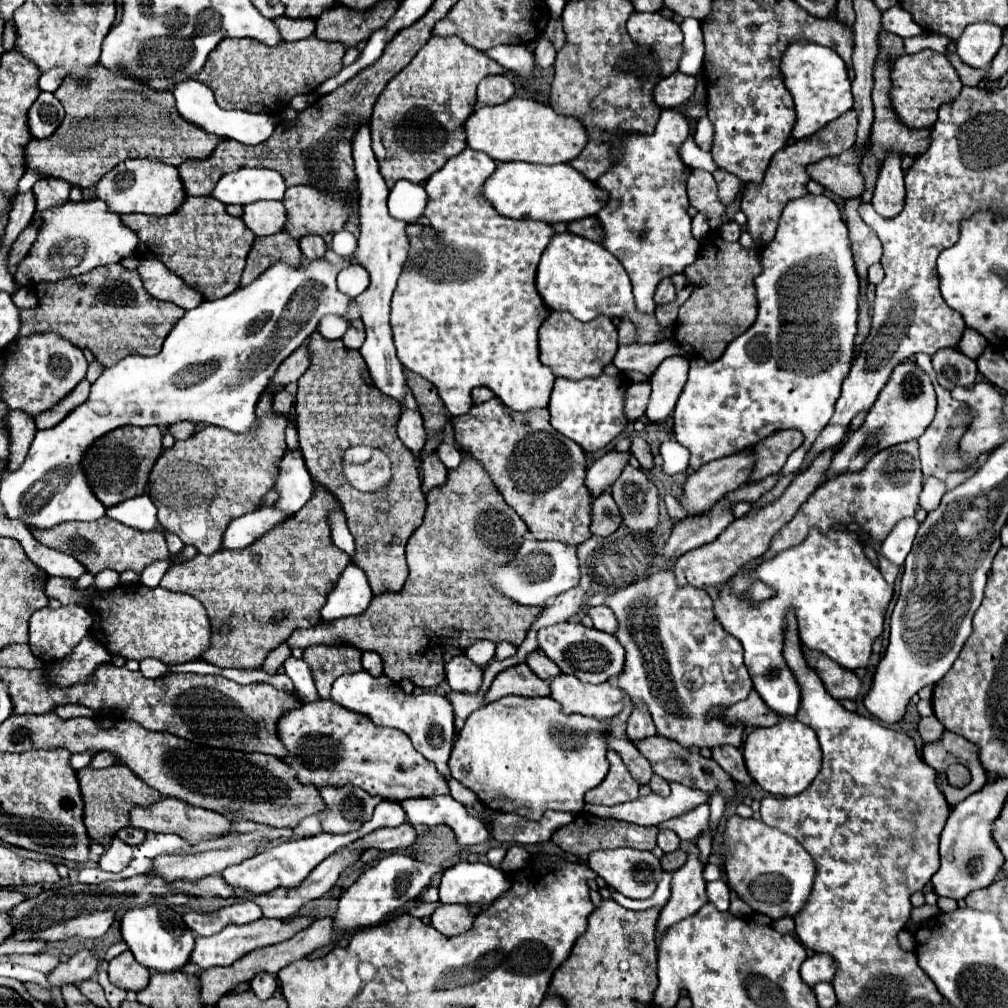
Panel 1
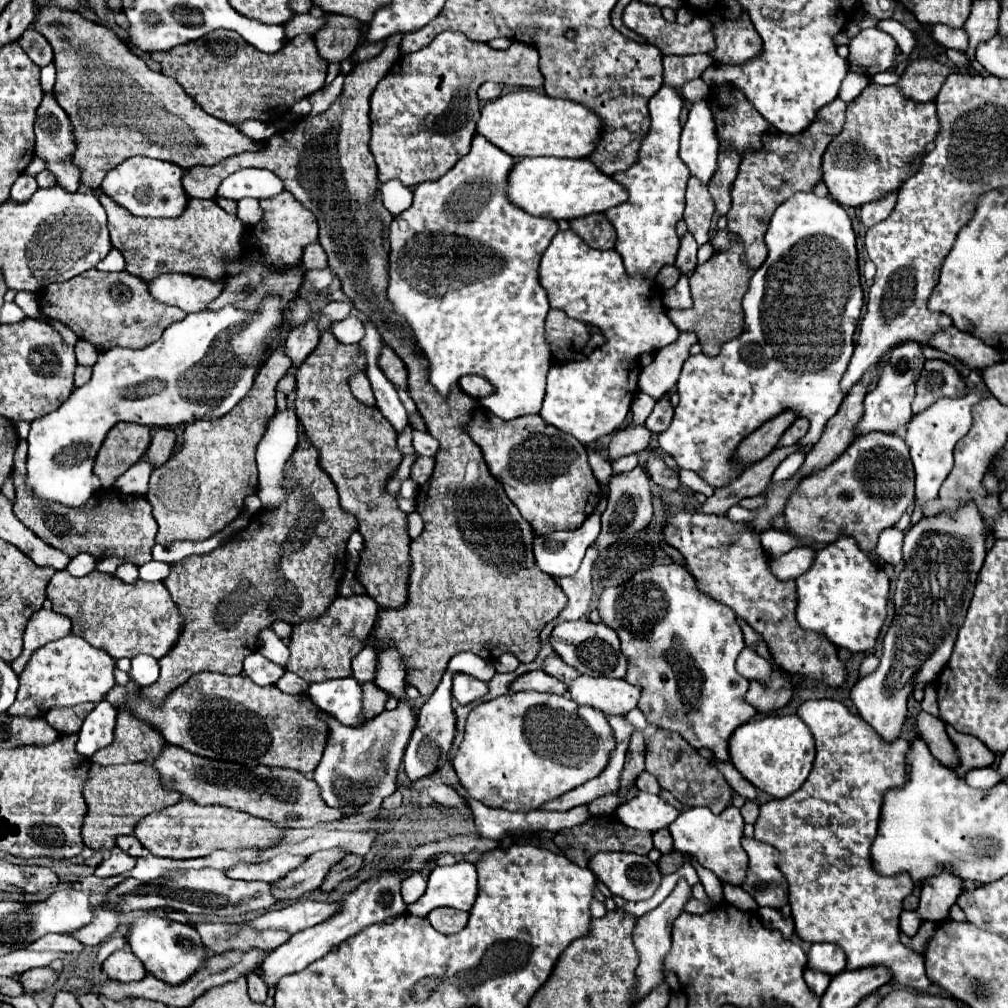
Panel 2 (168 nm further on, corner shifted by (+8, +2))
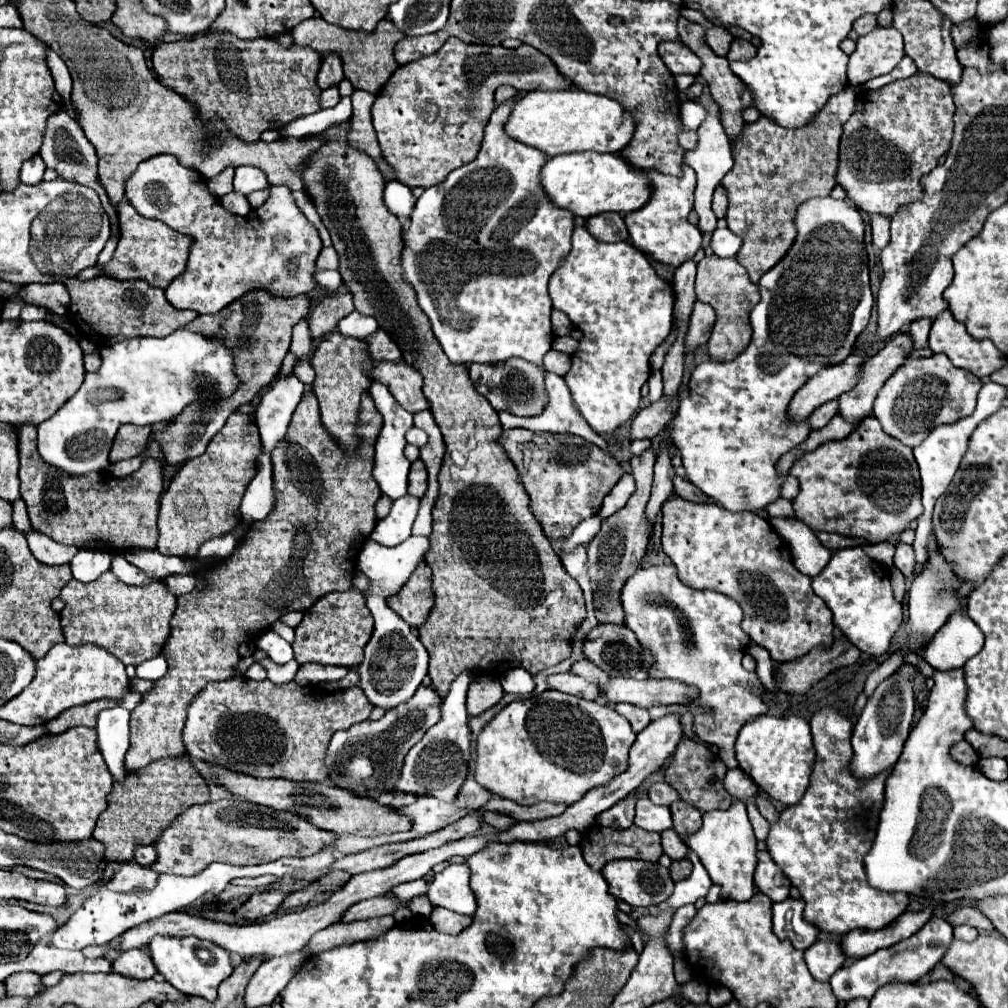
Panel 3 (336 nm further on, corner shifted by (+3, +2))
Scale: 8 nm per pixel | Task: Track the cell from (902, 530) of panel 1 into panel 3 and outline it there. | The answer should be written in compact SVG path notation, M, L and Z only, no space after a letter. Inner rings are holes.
M896 543L894 565L896 565L904 575L912 575L912 573L914 573L914 551L912 551L912 545Z

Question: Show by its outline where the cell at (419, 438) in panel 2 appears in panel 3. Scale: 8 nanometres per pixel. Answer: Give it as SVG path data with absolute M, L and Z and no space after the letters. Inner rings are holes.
M412 427L410 433L406 433L406 441L412 443L412 445L416 445L416 447L424 447L428 443L428 435L422 429Z

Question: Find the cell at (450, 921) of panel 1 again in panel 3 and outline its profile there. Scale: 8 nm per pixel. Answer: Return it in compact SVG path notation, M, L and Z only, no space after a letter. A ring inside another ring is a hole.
M434 907L430 915L430 923L434 925L436 931L448 933L448 935L458 935L462 929L466 929L472 923L472 917L460 915L454 911L446 911L444 907Z

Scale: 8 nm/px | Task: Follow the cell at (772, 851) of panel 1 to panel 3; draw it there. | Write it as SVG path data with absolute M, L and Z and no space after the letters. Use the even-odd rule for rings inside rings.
M758 851L758 867L754 871L754 883L760 893L770 897L772 903L784 901L790 895L790 881L774 865L772 857L766 851Z

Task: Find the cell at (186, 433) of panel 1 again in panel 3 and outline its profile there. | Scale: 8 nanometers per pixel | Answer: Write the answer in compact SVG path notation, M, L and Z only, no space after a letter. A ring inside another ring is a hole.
M18 427L18 447L20 447L20 495L26 501L28 517L34 529L42 531L50 539L62 545L74 545L78 549L98 549L106 553L128 553L132 549L156 549L158 541L158 507L162 493L162 461L146 457L142 467L128 477L114 477L110 473L92 473L88 477L72 479L58 469L50 469L36 451L36 427Z

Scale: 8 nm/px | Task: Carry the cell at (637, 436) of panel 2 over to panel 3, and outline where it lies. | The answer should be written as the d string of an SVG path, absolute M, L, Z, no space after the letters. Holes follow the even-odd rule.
M662 397L658 403L644 407L634 417L630 427L630 441L652 439L666 427L666 421L670 421L670 409L666 409L666 399Z

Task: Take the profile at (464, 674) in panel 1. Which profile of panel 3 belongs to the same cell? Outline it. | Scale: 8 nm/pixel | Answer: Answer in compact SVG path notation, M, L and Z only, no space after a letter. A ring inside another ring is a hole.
M488 675L476 677L468 689L468 701L466 709L468 715L480 715L482 711L496 705L504 695L504 689L500 687L498 679L492 679Z

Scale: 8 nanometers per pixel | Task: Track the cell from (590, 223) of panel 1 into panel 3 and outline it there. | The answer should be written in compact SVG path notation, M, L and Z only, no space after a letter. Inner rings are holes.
M600 213L586 221L586 229L592 237L604 243L628 241L628 229L624 225L622 215L618 213Z

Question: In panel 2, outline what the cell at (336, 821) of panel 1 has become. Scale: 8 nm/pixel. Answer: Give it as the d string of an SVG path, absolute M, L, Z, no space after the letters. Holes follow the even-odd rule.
M399 701L399 705L393 711L383 711L359 727L341 725L337 719L333 719L329 715L327 715L327 723L329 723L327 747L323 751L323 757L317 765L317 769L313 771L313 779L321 787L323 801L329 807L341 809L345 815L377 811L381 807L381 801L397 791L397 771L401 765L403 751L405 751L405 747L411 739L411 733L417 725L417 709L413 707L411 701Z

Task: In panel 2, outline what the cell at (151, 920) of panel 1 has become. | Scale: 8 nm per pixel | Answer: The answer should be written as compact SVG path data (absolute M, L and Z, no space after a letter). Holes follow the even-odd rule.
M159 915L139 917L129 929L129 945L131 951L141 959L145 969L169 985L179 985L187 981L193 973L197 973L197 969L205 967L207 959L207 951L201 943L201 937L191 925L175 923Z

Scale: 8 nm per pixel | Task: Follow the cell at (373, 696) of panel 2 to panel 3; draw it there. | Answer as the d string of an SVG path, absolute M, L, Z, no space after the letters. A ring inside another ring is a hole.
M230 677L226 681L210 681L194 695L188 705L182 739L190 757L218 763L238 773L294 781L326 781L324 755L332 733L366 721L372 709L374 705L360 687L350 687L334 695L322 687L318 691L318 685L300 687L294 681L274 685L268 679L250 681L246 677Z

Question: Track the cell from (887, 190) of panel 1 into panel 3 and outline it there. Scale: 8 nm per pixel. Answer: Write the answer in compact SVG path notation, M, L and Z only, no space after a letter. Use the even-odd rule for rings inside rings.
M872 215L870 217L870 225L872 225L872 241L876 247L886 247L888 239L890 239L890 219L884 215Z

